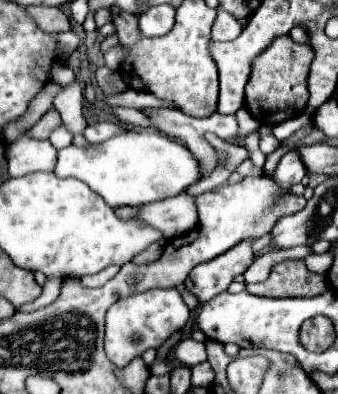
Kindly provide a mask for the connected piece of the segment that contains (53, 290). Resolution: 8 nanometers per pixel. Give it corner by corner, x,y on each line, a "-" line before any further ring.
50,276
50,278
46,280
46,284
44,284
42,294
40,294
34,302
24,304
22,308
18,308
18,312
34,312
34,310
40,310
40,308
52,304
52,302
60,296
60,288
62,288
62,278
58,278
58,276

